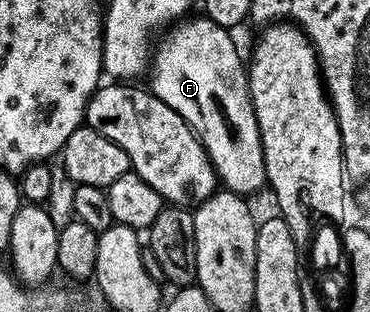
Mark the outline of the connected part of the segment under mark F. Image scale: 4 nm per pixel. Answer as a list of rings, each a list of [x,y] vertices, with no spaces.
[[[204,17],[188,19],[170,26],[160,36],[161,44],[158,47],[156,44],[151,55],[153,76],[150,77],[148,86],[153,94],[159,97],[159,101],[175,109],[175,113],[179,113],[179,117],[187,121],[187,125],[209,154],[209,159],[217,171],[218,180],[228,190],[235,191],[242,197],[249,197],[252,191],[259,190],[261,186],[264,188],[267,182],[259,125],[256,124],[252,97],[249,95],[246,68],[243,65],[241,68],[241,55],[237,52],[232,37],[229,36],[232,34],[226,28],[215,25],[215,21]]]

